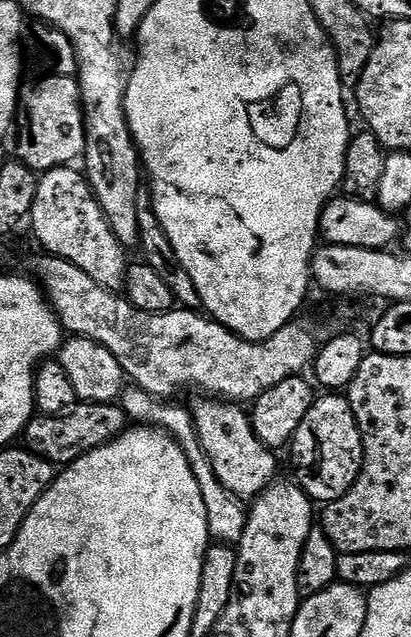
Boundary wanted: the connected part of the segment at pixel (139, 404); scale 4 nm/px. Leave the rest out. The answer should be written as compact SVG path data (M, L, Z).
M136 386L126 387L121 393L119 403L130 421L138 422L143 426L153 425L163 428L181 443L181 449L191 462L195 480L199 482L199 490L203 490L203 506L207 506L207 526L210 537L222 544L236 545L237 541L243 538L243 530L247 526L249 517L247 504L235 494L231 494L231 490L227 490L227 486L223 486L219 478L215 478L215 470L211 470L211 462L197 437L197 427L193 421L192 411L188 407L180 408L179 405L173 404L177 402L170 402L168 399L147 394L147 390Z

